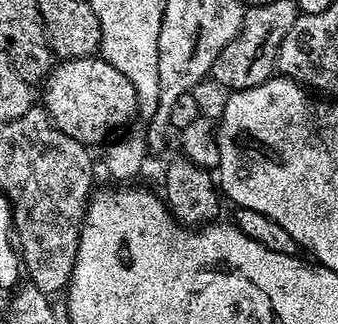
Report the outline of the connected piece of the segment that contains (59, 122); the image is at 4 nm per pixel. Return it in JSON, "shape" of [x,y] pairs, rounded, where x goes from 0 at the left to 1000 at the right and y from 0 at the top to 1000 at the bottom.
{"shape":[[[305,173],[266,179],[204,179],[157,201],[154,219],[124,256],[130,275],[127,336],[142,343],[154,383],[195,420],[246,438],[251,451],[281,454],[281,438],[322,435],[328,401],[352,395],[405,349],[396,259],[337,210]]]}

